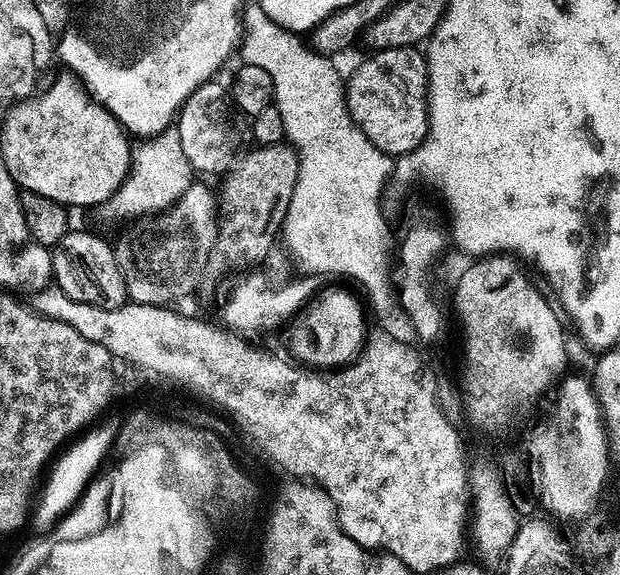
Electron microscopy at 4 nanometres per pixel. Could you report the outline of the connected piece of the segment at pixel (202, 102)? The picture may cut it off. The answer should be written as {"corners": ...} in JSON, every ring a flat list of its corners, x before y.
{"corners":[[219,81,199,86,179,111,175,122,179,131,179,142,183,154,196,174,224,176,240,158,241,133,233,125,230,111,233,111,230,92,224,84,219,84]]}

